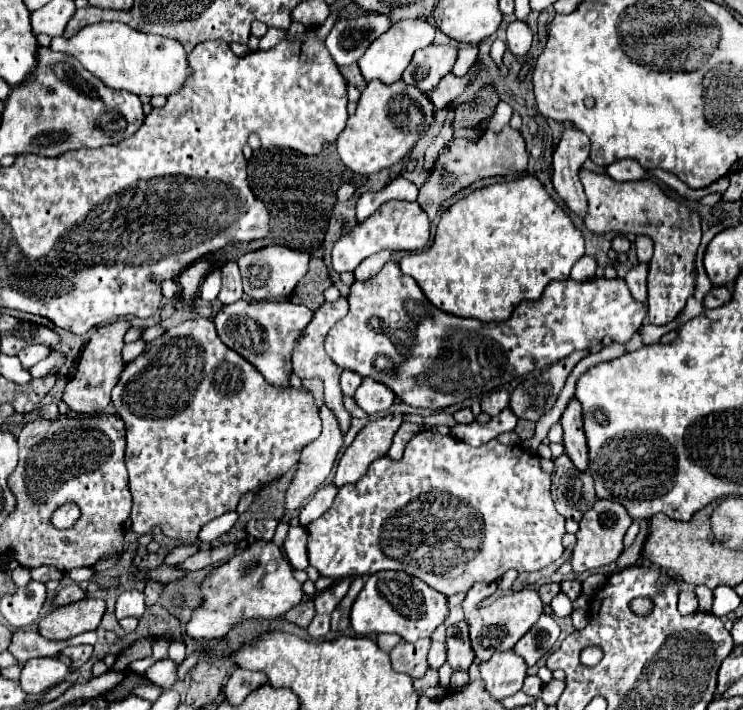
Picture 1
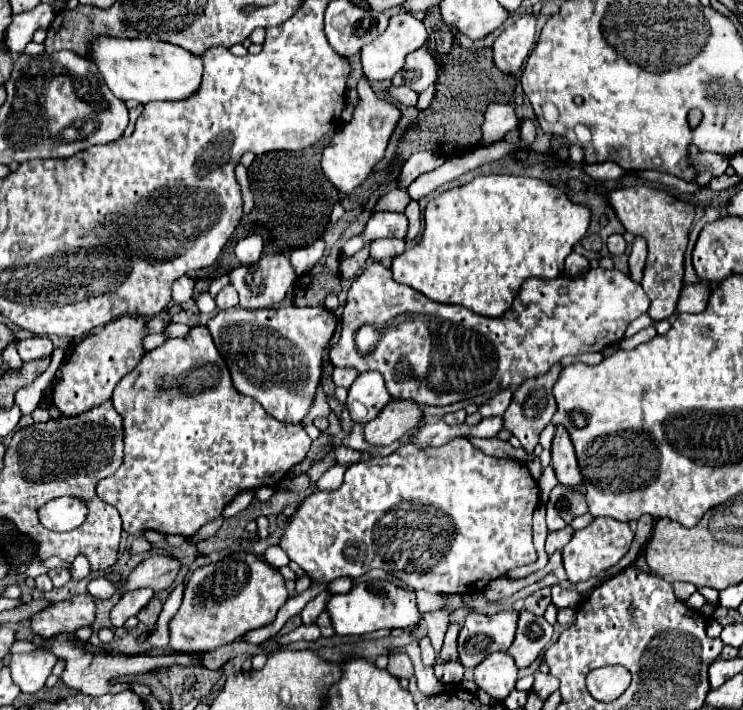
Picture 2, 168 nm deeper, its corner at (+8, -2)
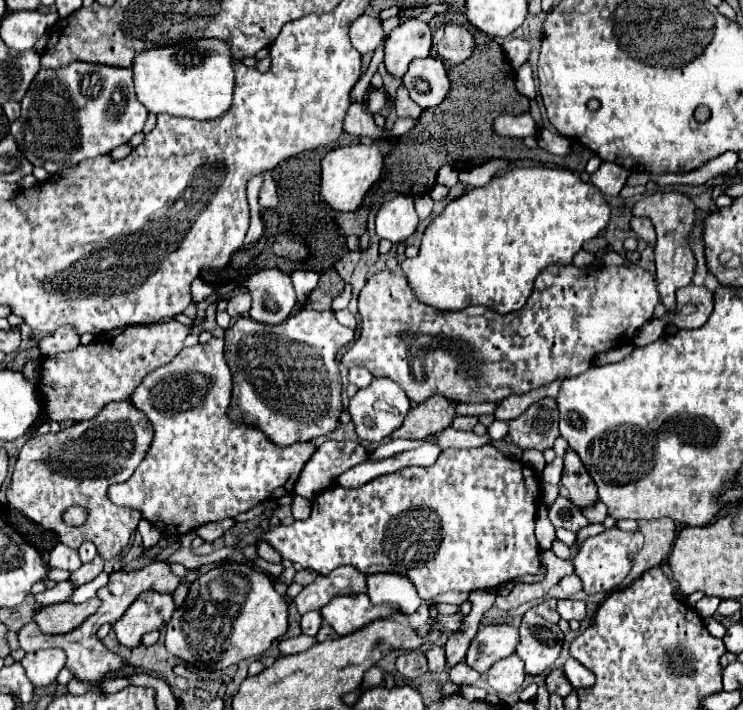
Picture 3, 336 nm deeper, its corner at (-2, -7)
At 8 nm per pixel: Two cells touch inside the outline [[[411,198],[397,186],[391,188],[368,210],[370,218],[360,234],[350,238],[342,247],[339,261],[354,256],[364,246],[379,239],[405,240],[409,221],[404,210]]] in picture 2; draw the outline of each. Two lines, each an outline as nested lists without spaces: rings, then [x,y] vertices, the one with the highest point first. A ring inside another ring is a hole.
[[[397,186],[391,188],[387,194],[381,198],[368,210],[370,214],[377,212],[404,212],[411,198],[406,193],[406,189],[402,190]]]
[[[377,212],[371,214],[360,234],[350,238],[342,247],[339,261],[354,256],[364,246],[379,239],[405,240],[409,221],[405,212]]]

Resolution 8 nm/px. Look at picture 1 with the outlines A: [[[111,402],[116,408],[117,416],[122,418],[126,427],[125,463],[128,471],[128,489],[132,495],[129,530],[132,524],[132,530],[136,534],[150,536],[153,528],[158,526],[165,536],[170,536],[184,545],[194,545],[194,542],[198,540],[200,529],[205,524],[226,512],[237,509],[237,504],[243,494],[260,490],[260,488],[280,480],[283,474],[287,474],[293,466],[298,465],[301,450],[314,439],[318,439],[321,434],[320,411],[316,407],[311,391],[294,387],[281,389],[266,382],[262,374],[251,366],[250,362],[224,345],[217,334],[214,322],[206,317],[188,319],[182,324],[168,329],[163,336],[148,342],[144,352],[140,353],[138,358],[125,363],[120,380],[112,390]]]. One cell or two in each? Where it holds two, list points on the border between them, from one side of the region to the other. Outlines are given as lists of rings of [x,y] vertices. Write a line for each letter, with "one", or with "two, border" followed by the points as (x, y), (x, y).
A: one

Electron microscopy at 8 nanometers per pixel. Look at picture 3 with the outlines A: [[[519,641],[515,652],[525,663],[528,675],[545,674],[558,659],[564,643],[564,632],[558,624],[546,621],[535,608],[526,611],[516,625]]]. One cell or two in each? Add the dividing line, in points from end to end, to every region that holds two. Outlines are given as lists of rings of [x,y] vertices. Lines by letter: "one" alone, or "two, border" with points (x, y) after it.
A: one

